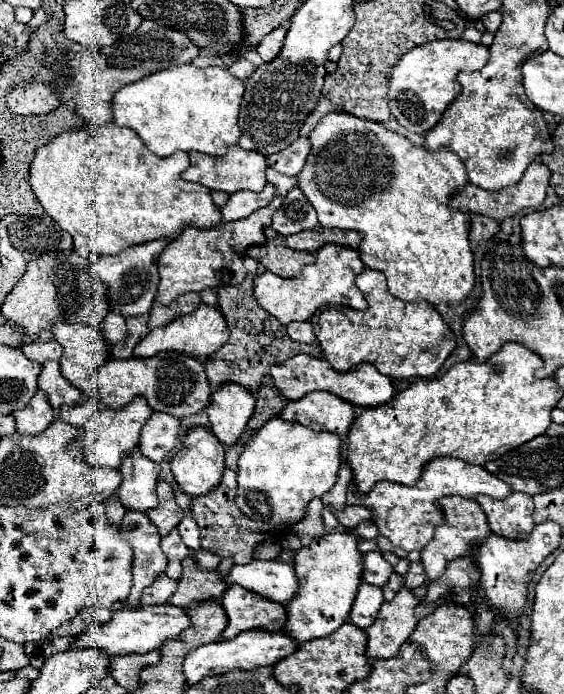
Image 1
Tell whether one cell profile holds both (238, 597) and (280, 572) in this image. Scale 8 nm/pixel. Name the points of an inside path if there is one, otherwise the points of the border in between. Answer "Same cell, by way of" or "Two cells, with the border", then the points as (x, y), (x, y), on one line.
Two cells, with the border (228, 584), (244, 587), (247, 591), (260, 595), (263, 599), (275, 601), (275, 603), (281, 603), (281, 605), (285, 606)

